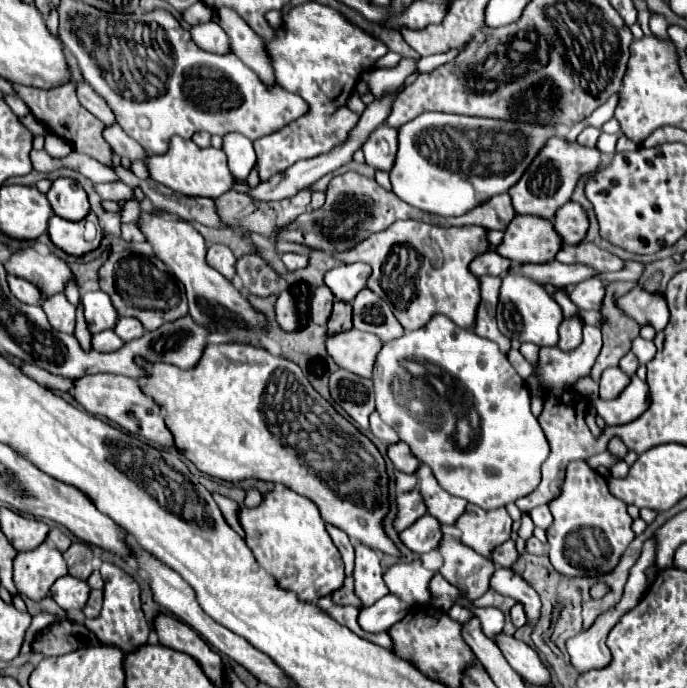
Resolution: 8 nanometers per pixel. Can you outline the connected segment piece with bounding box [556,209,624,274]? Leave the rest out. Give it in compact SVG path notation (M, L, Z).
M592 209L587 211L590 226L584 241L576 246L568 246L564 244L564 248L556 254L556 258L560 262L566 262L566 264L586 264L586 266L592 266L596 268L600 274L606 274L606 272L616 272L616 268L622 268L624 262L612 254L610 250L602 248L604 246L604 239L600 236L599 224L596 219L595 213Z

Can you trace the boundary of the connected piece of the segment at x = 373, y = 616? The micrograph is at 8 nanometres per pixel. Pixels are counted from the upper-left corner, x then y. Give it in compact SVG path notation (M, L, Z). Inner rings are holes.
M386 594L376 604L360 610L358 624L364 632L384 632L390 628L390 624L396 624L404 612L404 604L396 596Z

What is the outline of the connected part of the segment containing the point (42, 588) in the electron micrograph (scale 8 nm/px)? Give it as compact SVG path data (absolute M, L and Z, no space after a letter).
M48 542L30 552L18 552L14 558L14 584L28 598L46 598L56 578L66 572L62 554Z

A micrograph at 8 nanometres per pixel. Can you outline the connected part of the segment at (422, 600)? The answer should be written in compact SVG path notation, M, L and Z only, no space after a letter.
M422 562L394 564L384 572L384 582L392 594L396 594L408 606L430 604L432 596L428 592L428 582L434 574L422 566Z

